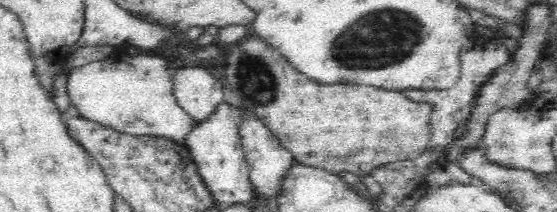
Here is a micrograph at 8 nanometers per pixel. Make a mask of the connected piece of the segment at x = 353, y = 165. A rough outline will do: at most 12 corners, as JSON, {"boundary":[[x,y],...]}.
{"boundary":[[257,38],[227,82],[296,162],[362,177],[425,152],[433,107],[317,84]]}

